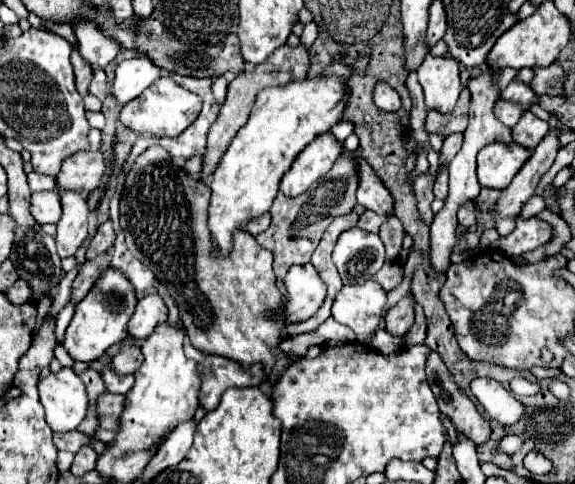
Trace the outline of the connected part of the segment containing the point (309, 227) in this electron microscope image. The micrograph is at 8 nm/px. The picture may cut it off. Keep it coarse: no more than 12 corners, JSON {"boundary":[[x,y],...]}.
{"boundary":[[352,155],[298,197],[276,195],[268,231],[284,279],[308,263],[334,217],[356,205]]}

